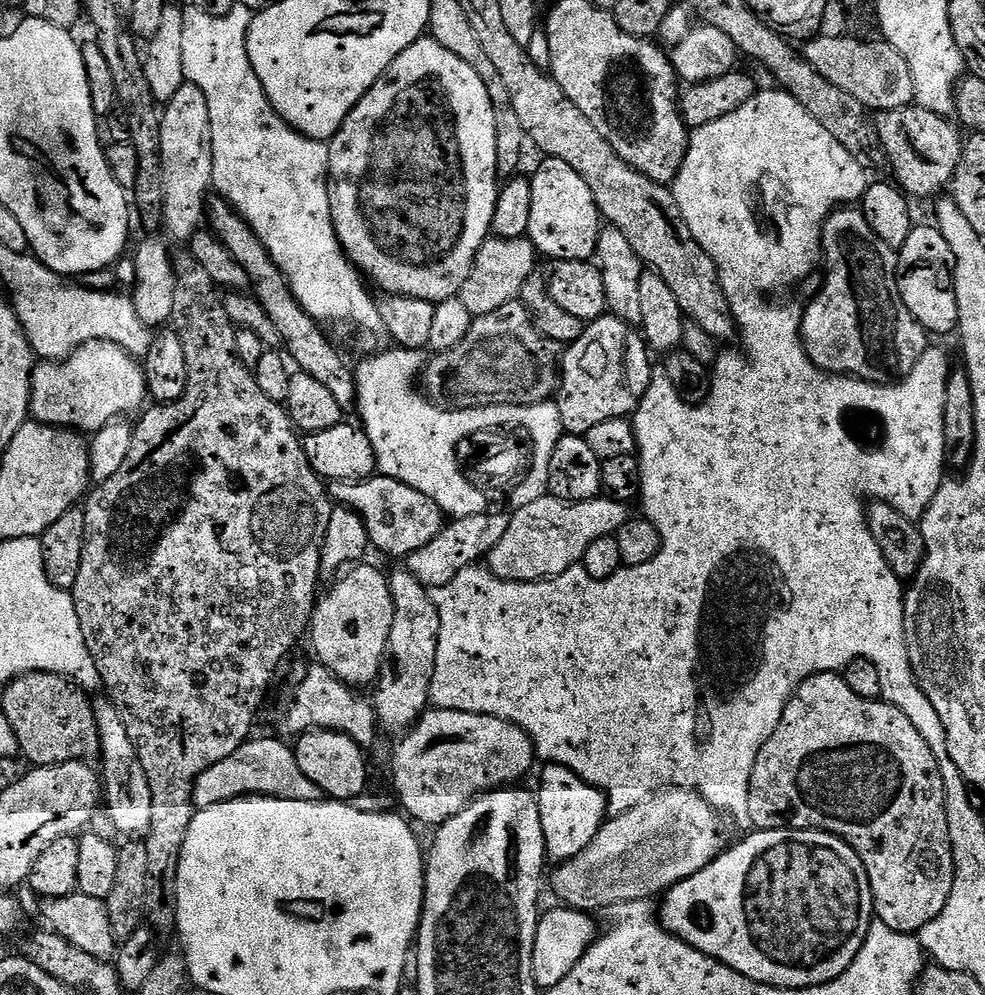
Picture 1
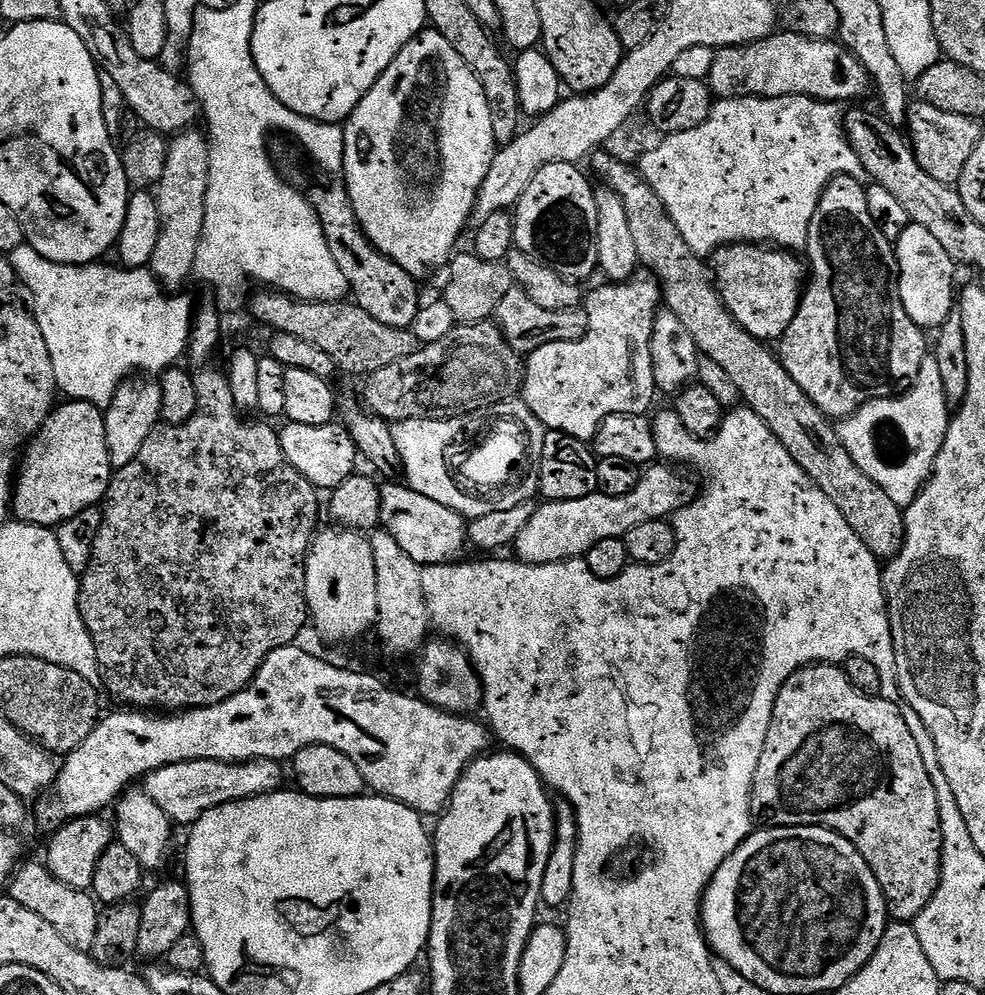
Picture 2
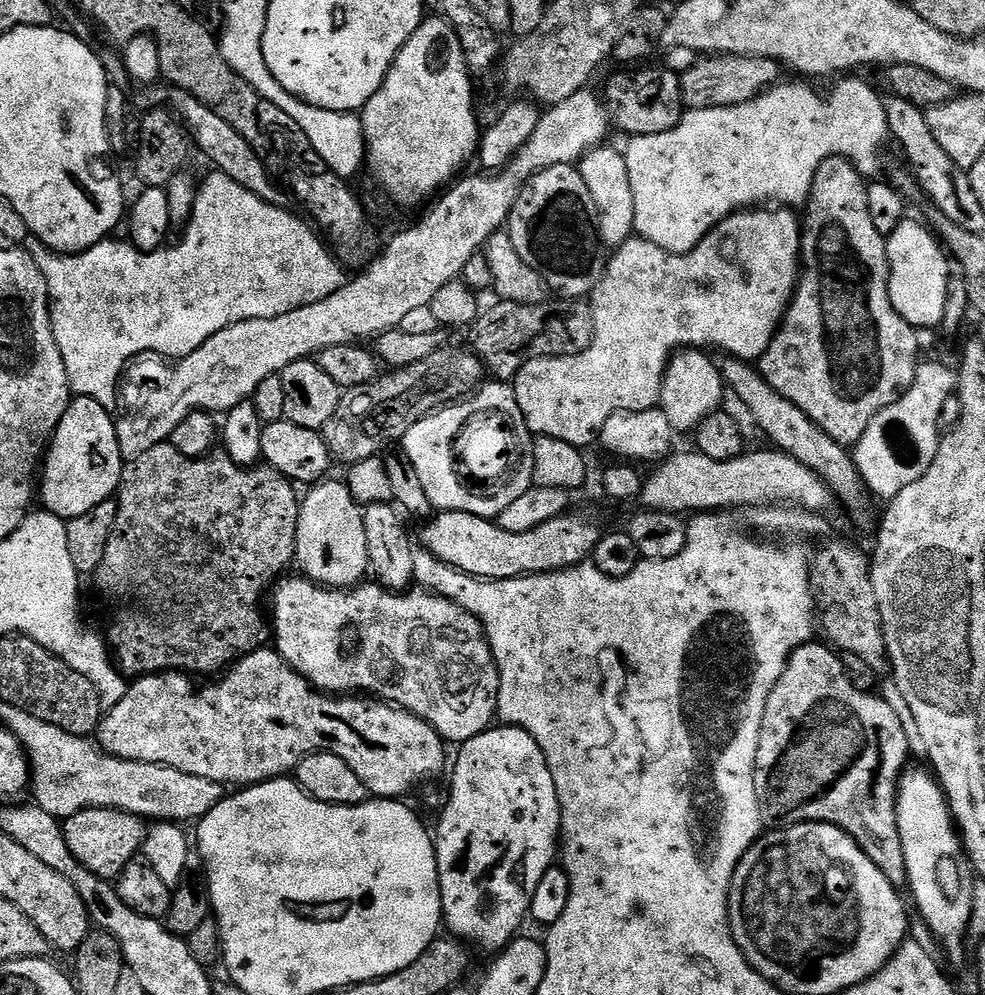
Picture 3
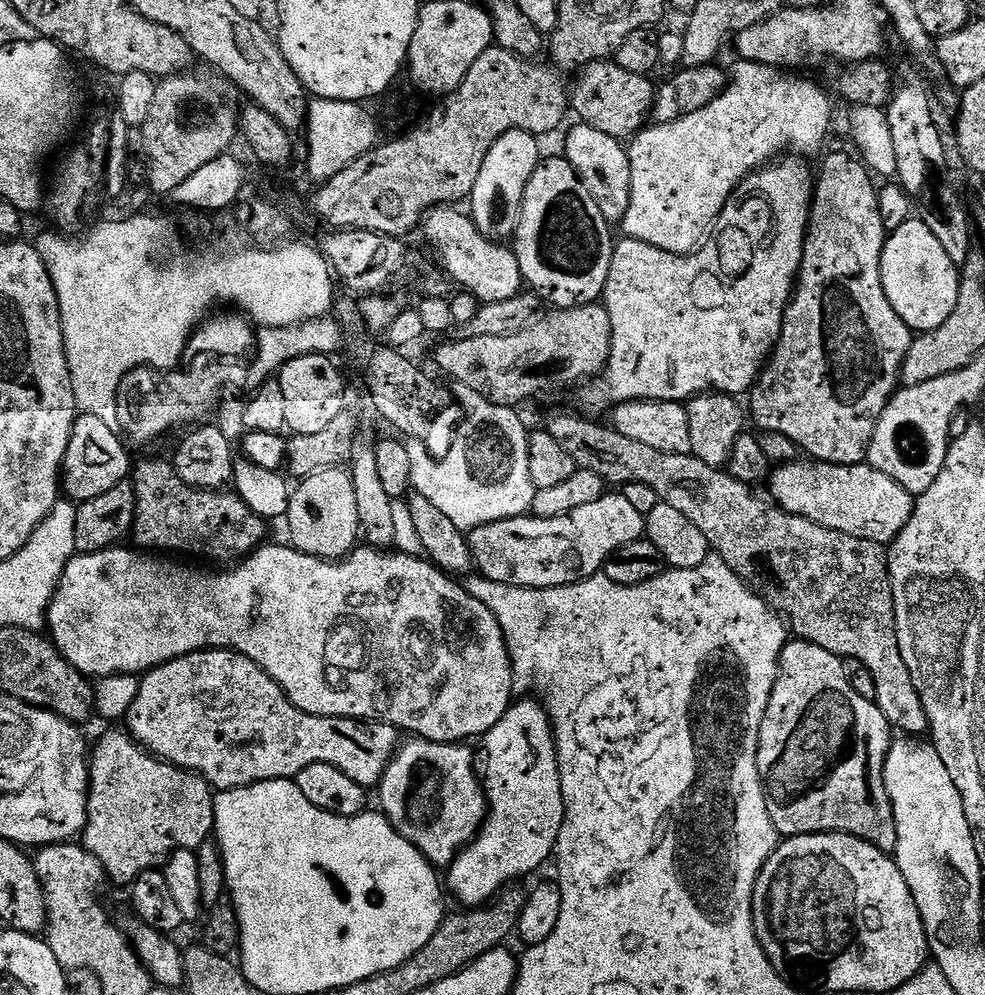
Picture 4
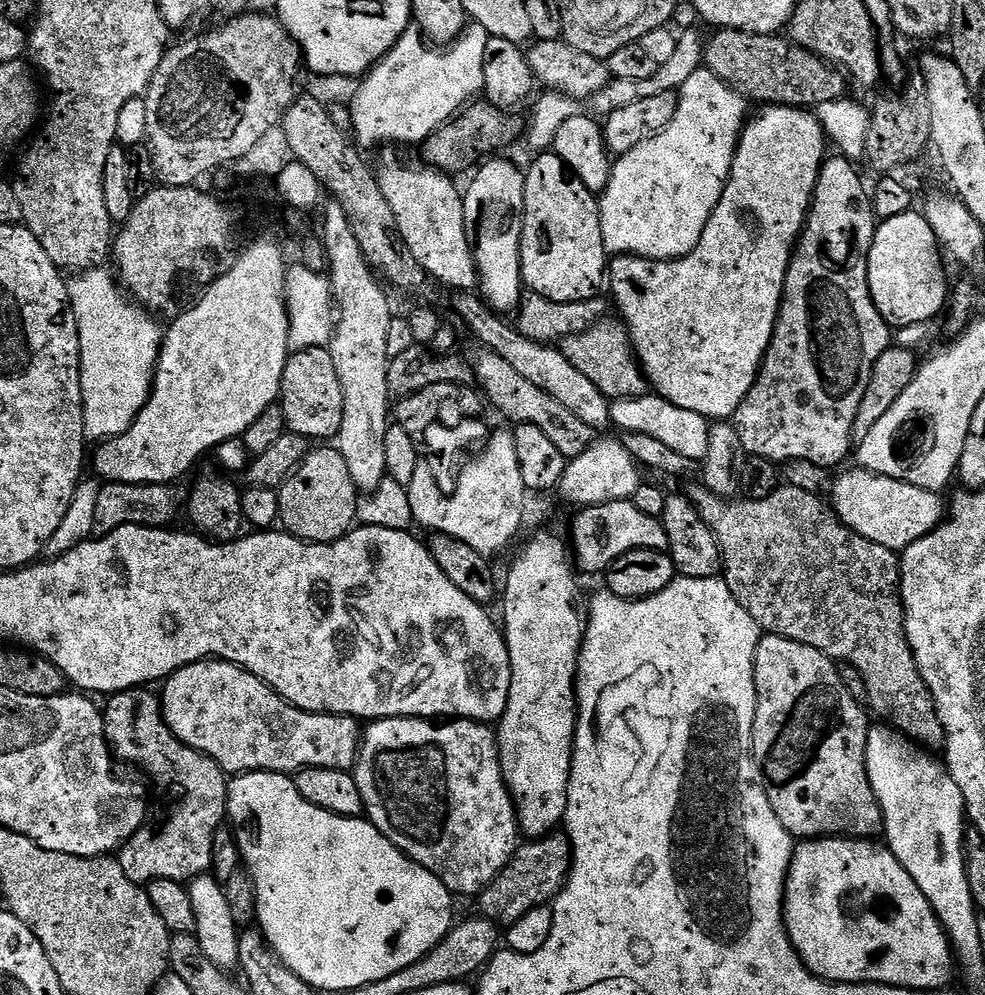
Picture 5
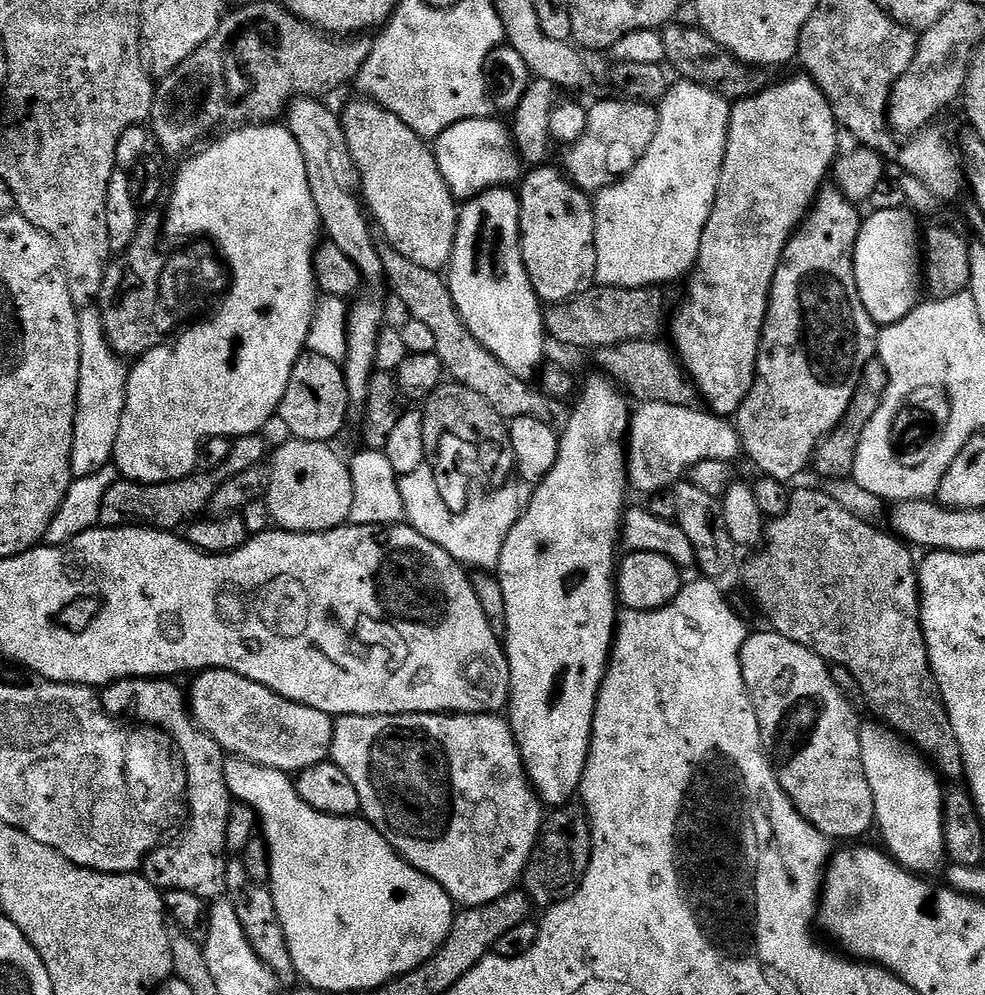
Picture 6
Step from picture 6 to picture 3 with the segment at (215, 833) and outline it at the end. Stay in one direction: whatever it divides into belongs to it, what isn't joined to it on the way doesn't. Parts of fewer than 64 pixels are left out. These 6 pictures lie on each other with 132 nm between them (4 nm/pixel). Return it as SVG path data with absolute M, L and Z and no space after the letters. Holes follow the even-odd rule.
M87 808L63 821L62 825L70 854L74 854L74 858L86 870L109 882L115 881L122 874L122 870L126 870L129 862L141 855L144 846L145 821L141 817L113 808Z

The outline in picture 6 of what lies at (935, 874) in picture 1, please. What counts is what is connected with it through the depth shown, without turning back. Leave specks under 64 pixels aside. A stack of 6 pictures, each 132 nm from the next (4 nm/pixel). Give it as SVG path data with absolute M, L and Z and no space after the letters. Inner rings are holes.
M771 630L749 634L740 651L740 665L744 685L756 711L768 761L772 763L782 790L792 800L798 814L802 814L806 822L814 825L832 842L856 842L859 836L873 831L876 811L874 794L862 766L862 720L850 702L846 702L842 690L838 690L831 667L806 646L798 646L790 642L790 638Z

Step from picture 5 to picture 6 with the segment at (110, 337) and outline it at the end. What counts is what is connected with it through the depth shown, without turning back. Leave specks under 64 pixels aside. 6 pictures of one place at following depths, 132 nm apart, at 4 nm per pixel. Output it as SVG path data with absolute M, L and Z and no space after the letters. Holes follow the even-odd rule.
M89 306L80 312L80 373L78 374L78 402L74 418L74 446L72 447L72 475L89 476L113 463L114 446L118 442L118 426L126 402L129 369L125 361L112 351L104 336L99 311Z

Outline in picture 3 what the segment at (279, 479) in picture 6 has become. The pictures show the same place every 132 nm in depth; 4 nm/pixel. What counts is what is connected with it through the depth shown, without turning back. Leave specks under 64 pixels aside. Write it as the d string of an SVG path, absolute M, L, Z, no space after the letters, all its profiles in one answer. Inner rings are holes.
M332 479L309 487L308 497L300 500L294 564L307 579L324 588L355 588L370 572L364 513L350 494L347 483L340 481L339 484Z

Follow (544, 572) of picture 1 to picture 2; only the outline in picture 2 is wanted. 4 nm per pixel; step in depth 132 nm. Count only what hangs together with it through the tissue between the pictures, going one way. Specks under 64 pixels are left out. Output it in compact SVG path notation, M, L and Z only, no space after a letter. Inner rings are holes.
M656 462L643 469L640 485L630 494L608 496L597 490L586 498L550 500L541 503L534 518L526 522L514 545L521 564L553 564L563 560L587 557L590 546L606 538L623 538L642 522L671 517L679 508L696 499L698 488L680 472L671 472L669 465Z

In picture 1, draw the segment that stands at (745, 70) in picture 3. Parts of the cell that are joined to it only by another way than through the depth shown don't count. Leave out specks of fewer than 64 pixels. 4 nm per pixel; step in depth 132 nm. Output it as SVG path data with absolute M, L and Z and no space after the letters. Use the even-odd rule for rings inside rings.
M824 35L807 41L802 55L814 70L818 70L818 74L822 74L822 78L826 78L826 82L834 82L834 86L846 90L846 94L858 98L864 109L876 114L906 108L915 101L914 74L910 74L908 57L901 49L899 52L894 45L883 44L880 40Z

